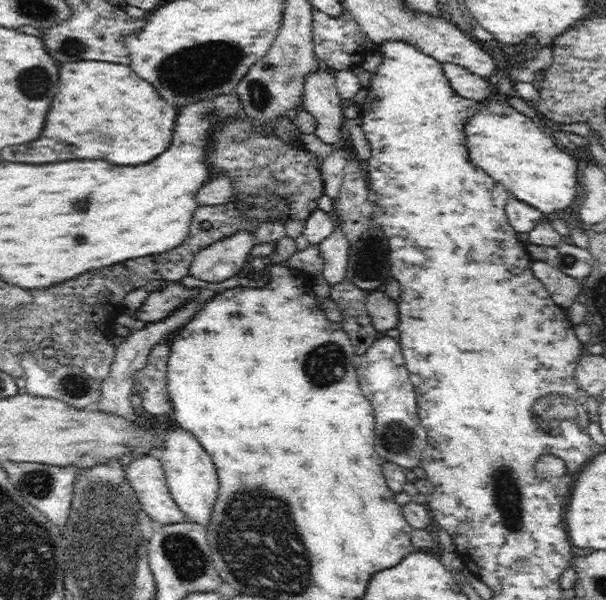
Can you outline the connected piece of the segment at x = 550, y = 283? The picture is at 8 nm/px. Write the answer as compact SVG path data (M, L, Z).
M535 260L532 272L543 283L553 301L564 309L573 305L579 293L583 293L581 281L559 271L553 263Z

